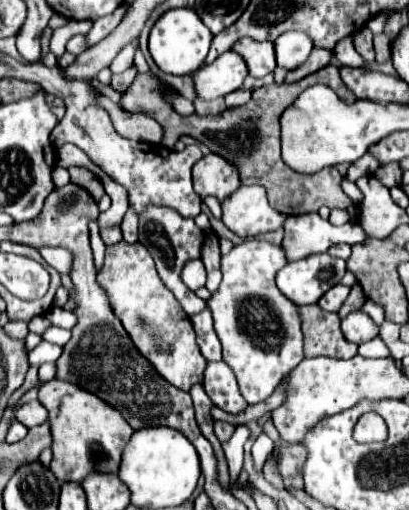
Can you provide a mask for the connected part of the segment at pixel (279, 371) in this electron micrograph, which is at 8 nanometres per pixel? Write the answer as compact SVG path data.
M246 239L222 255L222 281L208 299L214 329L222 343L222 359L232 367L240 393L254 405L266 401L282 377L304 359L304 335L300 329L298 305L280 293L274 283L276 273L286 265L282 245Z

